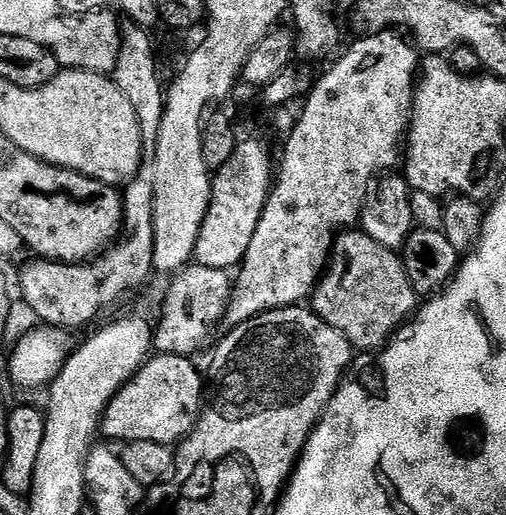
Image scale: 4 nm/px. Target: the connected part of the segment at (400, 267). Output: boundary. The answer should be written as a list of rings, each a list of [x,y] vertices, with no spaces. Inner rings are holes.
[[[346,228],[335,237],[328,265],[322,277],[318,279],[318,285],[315,286],[312,295],[314,315],[324,320],[324,324],[332,324],[336,332],[340,332],[350,341],[355,351],[381,351],[382,347],[394,337],[398,327],[415,313],[419,302],[420,296],[414,291],[405,261],[393,249],[377,243],[362,228]]]

